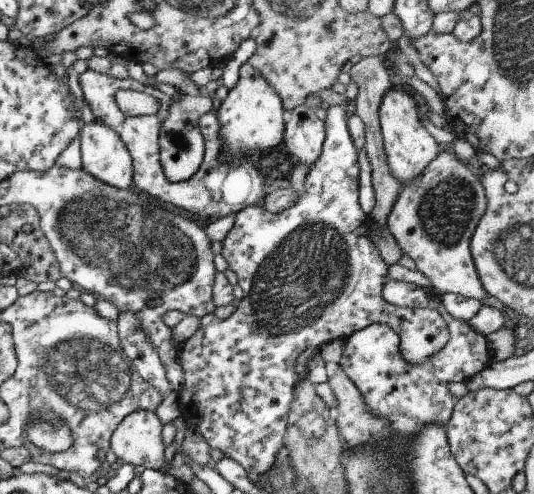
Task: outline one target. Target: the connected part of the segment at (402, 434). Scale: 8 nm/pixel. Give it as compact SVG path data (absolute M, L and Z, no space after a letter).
M388 278L381 296L386 303L395 307L436 310L447 327L449 337L437 353L417 365L411 365L401 358L399 337L384 324L367 325L349 335L342 343L342 357L338 362L340 369L361 395L361 401L365 403L369 415L387 421L393 437L389 439L393 441L389 445L395 447L393 451L401 451L419 435L421 429L425 429L425 425L447 425L456 402L456 398L447 390L447 385L463 382L463 379L476 375L491 360L487 353L486 337L476 333L467 322L450 317L437 294L425 292L411 283L395 282Z

